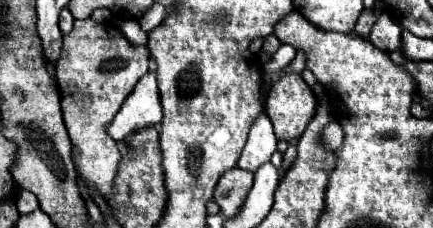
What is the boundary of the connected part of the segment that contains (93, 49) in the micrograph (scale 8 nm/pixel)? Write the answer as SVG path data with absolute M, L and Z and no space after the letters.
M88 17L74 21L74 29L64 35L64 51L60 59L56 75L62 95L64 123L72 145L80 151L76 167L86 185L96 187L106 197L112 191L120 161L120 151L116 141L106 135L106 125L114 119L138 79L150 69L150 53L146 47L134 49L118 29L96 23Z

